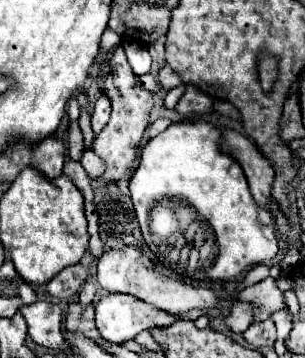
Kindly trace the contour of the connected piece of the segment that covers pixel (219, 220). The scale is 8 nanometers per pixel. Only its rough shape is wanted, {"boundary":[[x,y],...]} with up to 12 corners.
{"boundary":[[206,121],[172,123],[130,179],[144,241],[168,199],[194,207],[218,249],[208,277],[274,259],[272,211]]}

